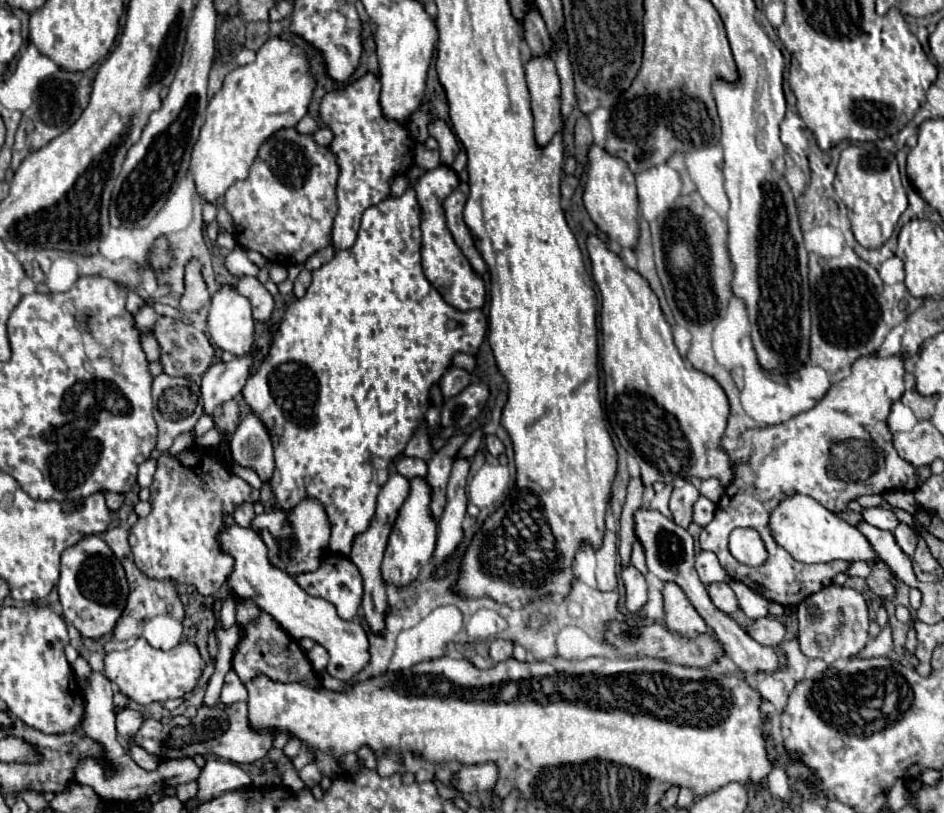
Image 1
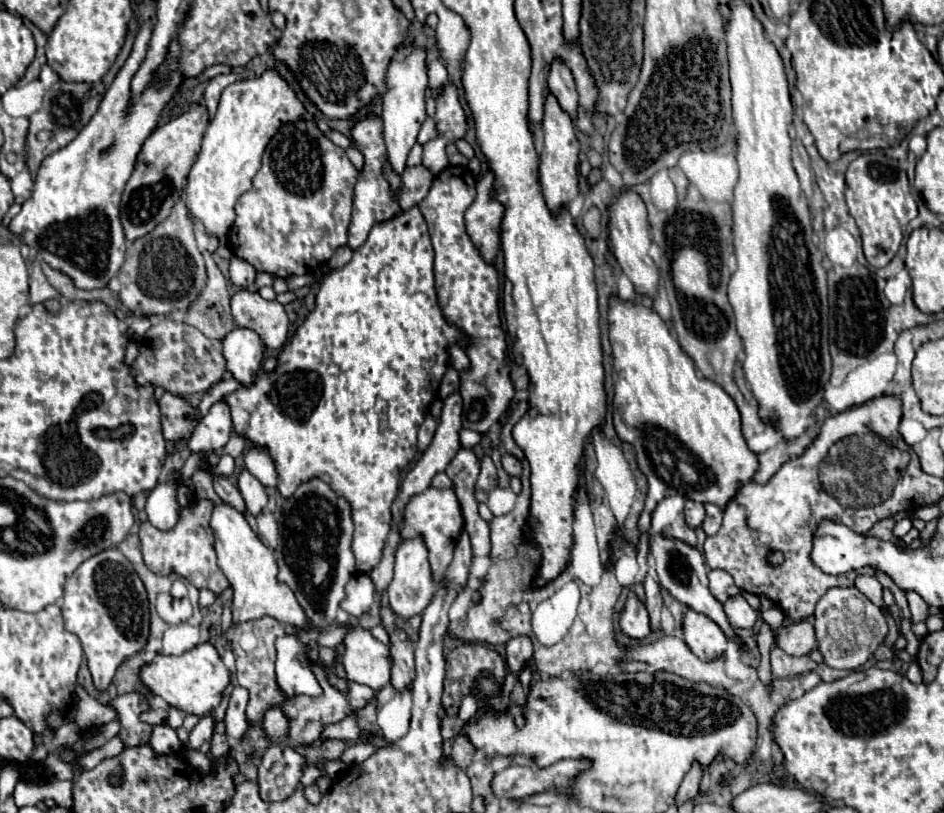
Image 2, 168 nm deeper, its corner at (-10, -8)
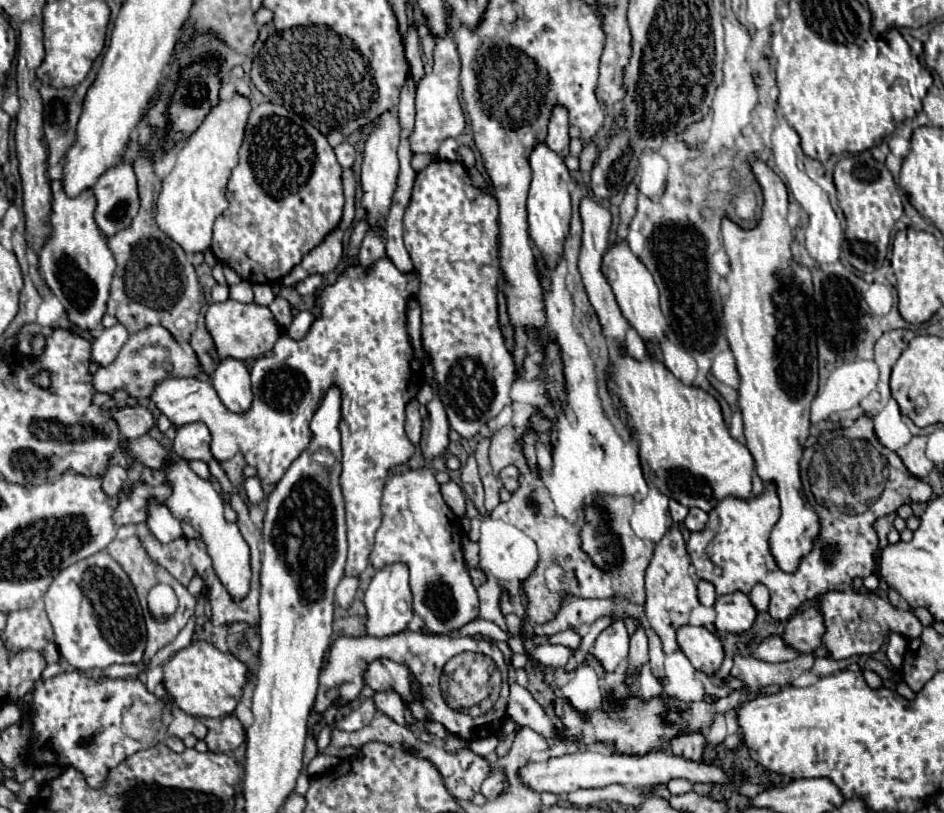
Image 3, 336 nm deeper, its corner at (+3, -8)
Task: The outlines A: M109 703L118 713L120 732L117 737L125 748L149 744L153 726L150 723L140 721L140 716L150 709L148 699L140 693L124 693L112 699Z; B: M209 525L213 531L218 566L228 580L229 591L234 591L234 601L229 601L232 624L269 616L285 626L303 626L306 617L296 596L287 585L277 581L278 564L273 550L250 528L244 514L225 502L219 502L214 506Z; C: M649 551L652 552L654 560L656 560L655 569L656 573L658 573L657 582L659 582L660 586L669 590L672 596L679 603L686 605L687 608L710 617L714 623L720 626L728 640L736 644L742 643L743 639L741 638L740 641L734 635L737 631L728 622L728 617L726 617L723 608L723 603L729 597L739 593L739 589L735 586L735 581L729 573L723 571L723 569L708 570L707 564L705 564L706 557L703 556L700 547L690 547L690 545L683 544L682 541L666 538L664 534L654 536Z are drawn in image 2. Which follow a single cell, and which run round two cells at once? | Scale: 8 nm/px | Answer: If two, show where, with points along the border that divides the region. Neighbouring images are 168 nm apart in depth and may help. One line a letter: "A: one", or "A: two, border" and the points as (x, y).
A: one
B: one
C: two, border (708, 570), (706, 575), (709, 591), (722, 604)

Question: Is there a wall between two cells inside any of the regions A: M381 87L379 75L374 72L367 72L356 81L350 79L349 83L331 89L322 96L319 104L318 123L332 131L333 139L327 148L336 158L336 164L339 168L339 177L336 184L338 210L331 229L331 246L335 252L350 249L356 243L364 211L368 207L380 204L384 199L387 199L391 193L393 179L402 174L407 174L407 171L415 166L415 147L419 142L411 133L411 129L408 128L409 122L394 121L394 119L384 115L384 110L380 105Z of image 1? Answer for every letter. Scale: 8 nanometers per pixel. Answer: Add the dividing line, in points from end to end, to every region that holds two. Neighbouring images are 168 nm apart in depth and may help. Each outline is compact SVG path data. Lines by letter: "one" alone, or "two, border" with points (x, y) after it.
A: one

